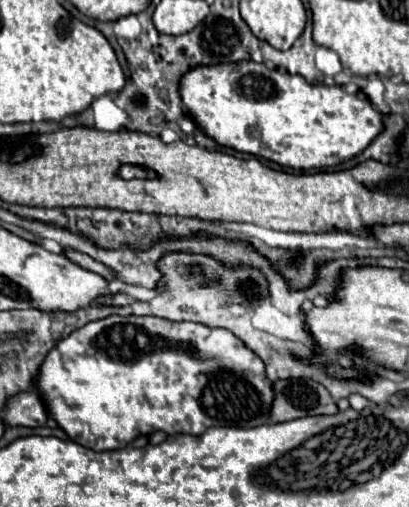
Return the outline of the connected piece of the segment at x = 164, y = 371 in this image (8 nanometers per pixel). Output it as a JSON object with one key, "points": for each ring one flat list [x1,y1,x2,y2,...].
{"points":[[109,315,105,319,93,321,83,325,81,329,73,331,69,337,61,339,43,359,37,375,35,375,35,389,45,405,45,411,49,417,53,417,59,427,63,427,63,431,79,445,93,449,93,451,109,451,109,449,119,449,119,447,127,447,133,439,137,439,139,435,151,435,153,431,165,431,167,435,175,435,175,433,187,433,187,435,201,435,205,429,213,427,213,425,223,425,223,427,257,427,257,425,265,425,267,417,269,417,269,409,271,409,271,399,273,399,273,391,271,391,271,381,267,381,265,375,265,365,263,361,245,347,245,343,241,339,237,339,231,331,227,329,209,329,203,327,201,323,177,323,177,321,169,321,169,319,159,319,159,317,121,317,121,315]]}

